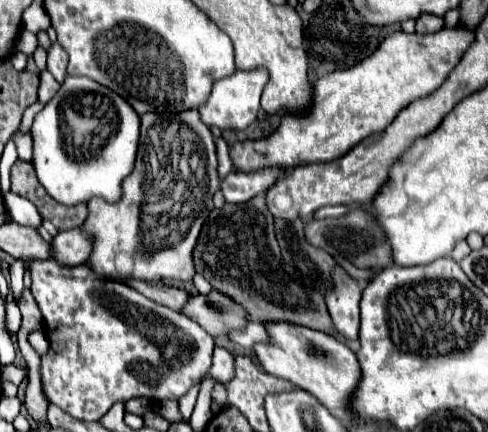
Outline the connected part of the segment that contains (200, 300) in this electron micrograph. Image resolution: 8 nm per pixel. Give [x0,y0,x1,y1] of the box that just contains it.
[182,291,246,337]

